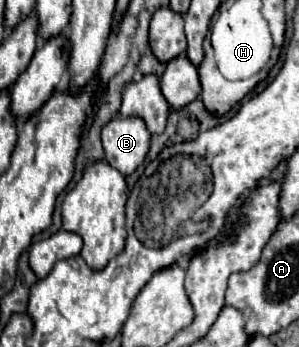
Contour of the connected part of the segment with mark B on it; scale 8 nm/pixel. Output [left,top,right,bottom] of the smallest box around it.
[101,117,151,177]

